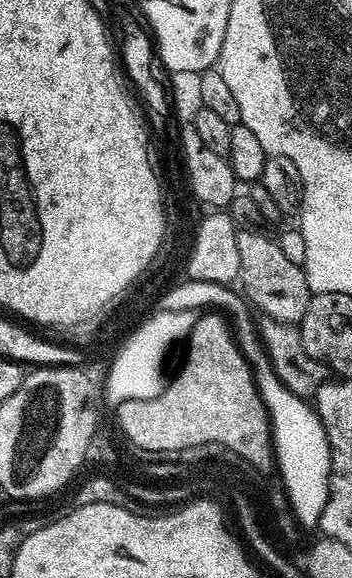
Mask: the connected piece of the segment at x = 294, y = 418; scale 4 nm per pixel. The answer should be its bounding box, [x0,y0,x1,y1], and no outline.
[163,280,331,529]

